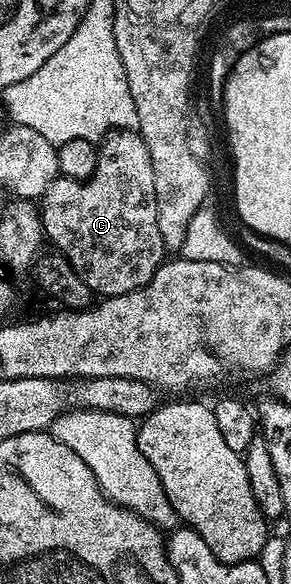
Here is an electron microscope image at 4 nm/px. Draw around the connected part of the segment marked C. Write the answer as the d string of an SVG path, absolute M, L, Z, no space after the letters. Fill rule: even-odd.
M117 129L105 135L92 175L83 181L57 177L38 206L47 242L68 258L97 296L111 297L145 287L165 262L162 233L158 233L154 165L139 130Z

